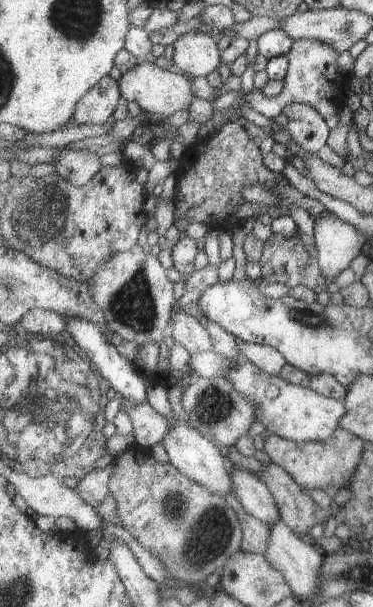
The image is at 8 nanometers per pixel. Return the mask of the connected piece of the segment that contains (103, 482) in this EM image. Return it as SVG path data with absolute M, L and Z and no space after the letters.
M112 461L102 470L94 470L93 472L88 473L86 477L82 477L78 481L78 485L76 486L76 493L88 505L92 505L92 507L98 507L98 505L102 505L108 497L110 497L110 479L112 479L112 475L114 475L114 462Z

